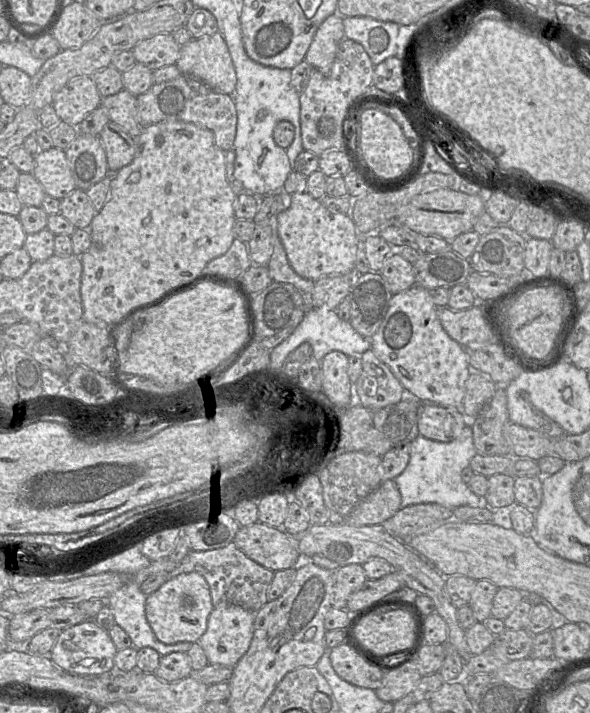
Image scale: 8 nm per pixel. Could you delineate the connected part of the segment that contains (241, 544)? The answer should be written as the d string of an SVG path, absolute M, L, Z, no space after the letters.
M259 521L241 527L234 542L250 559L273 572L298 567L304 560L294 539L282 528L271 527Z

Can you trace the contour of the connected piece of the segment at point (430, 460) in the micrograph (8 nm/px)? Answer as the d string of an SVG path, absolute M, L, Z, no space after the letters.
M470 421L461 435L450 442L434 441L418 435L409 444L408 465L394 479L401 495L401 508L425 503L437 503L452 509L460 506L487 506L485 497L476 495L462 479L462 471L470 466L476 454Z

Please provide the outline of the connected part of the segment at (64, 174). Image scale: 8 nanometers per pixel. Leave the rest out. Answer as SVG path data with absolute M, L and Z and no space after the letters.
M51 147L34 156L34 177L43 187L46 195L59 200L71 194L76 187L65 150Z

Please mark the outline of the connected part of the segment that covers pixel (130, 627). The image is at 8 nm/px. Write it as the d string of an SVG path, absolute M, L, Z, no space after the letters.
M131 578L106 602L113 610L115 623L125 630L136 649L150 647L161 656L172 652L187 653L192 645L190 642L165 644L158 640L146 618L146 598L140 585Z

